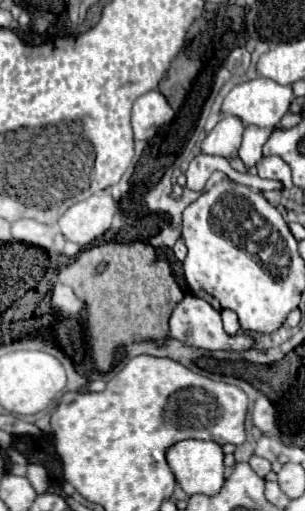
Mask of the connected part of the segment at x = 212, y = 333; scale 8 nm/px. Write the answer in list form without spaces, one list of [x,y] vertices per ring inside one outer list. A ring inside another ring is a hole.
[[[187,294],[173,310],[171,320],[169,320],[169,328],[171,328],[173,338],[177,338],[189,346],[197,346],[197,348],[205,348],[205,350],[237,350],[237,352],[241,352],[241,350],[253,348],[253,336],[249,336],[245,332],[239,332],[237,336],[225,334],[219,312],[211,304],[207,304],[205,300],[191,296],[191,294]]]

